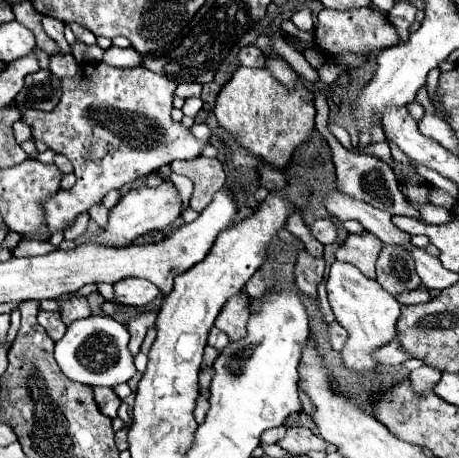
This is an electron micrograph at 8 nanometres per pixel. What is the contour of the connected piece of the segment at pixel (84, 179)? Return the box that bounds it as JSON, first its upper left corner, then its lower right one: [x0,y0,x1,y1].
[17,63,209,239]

